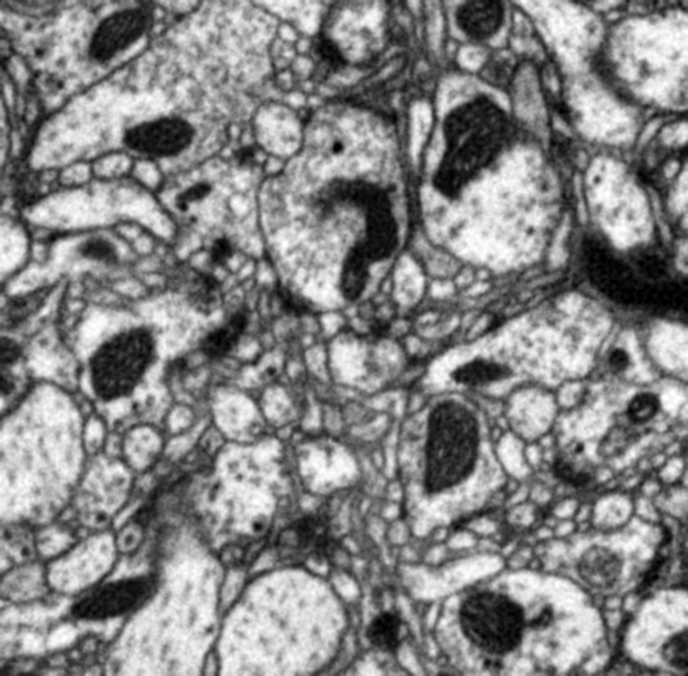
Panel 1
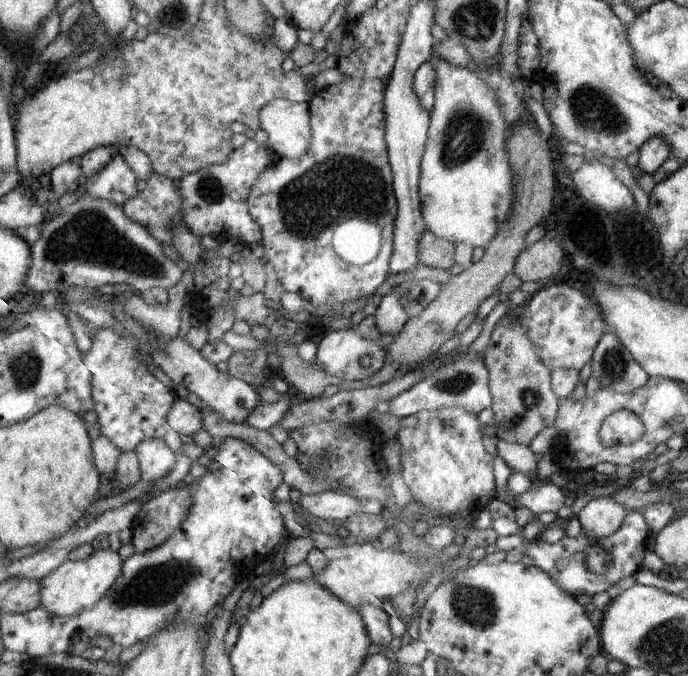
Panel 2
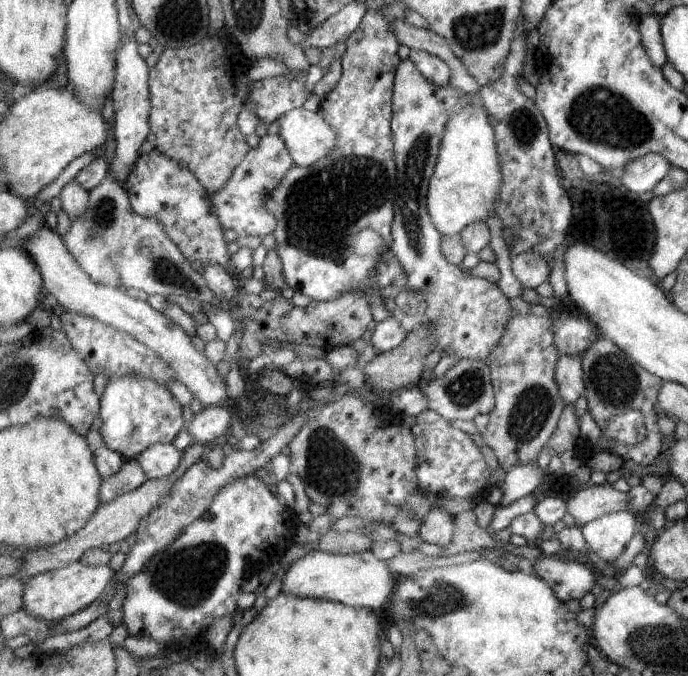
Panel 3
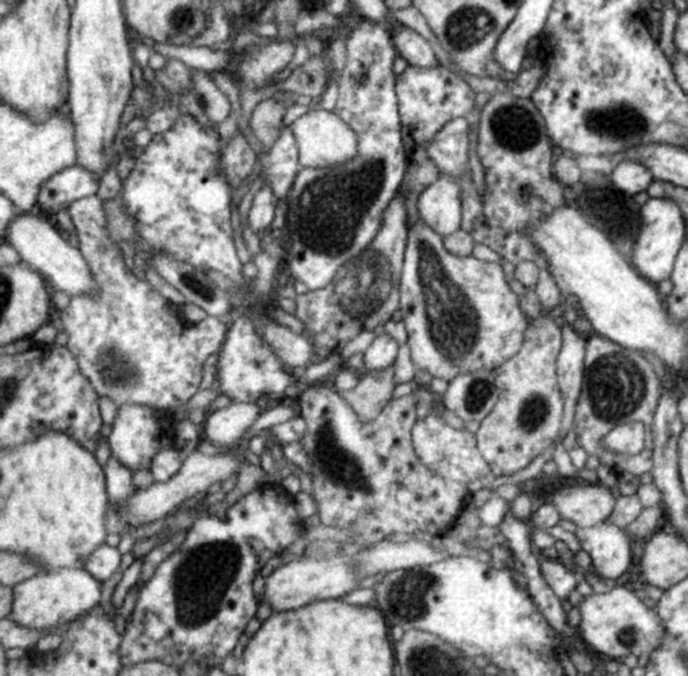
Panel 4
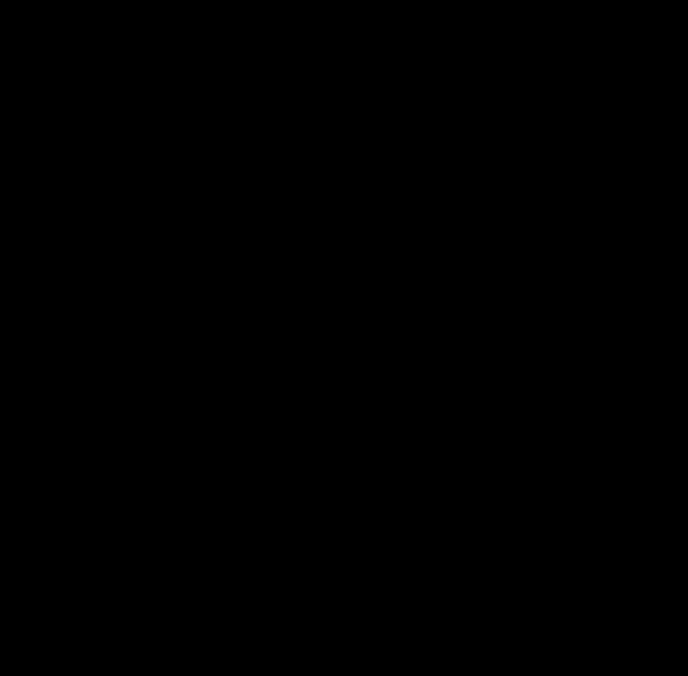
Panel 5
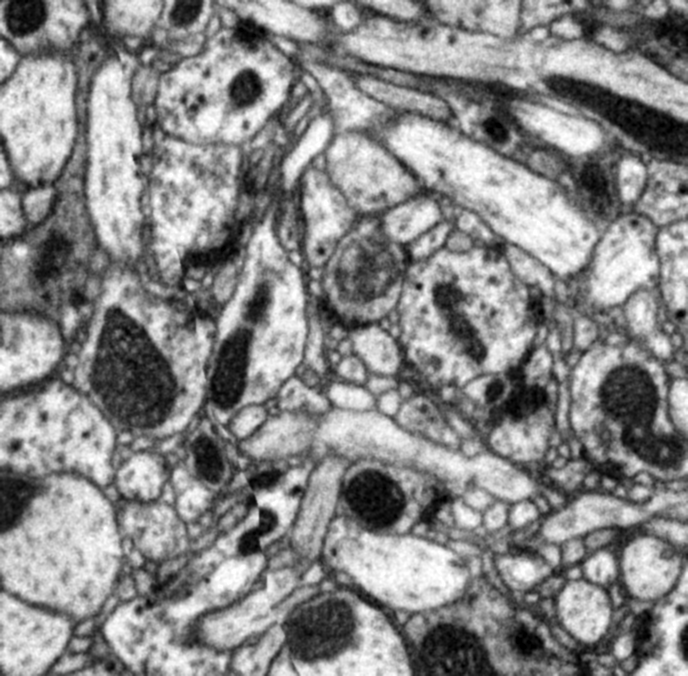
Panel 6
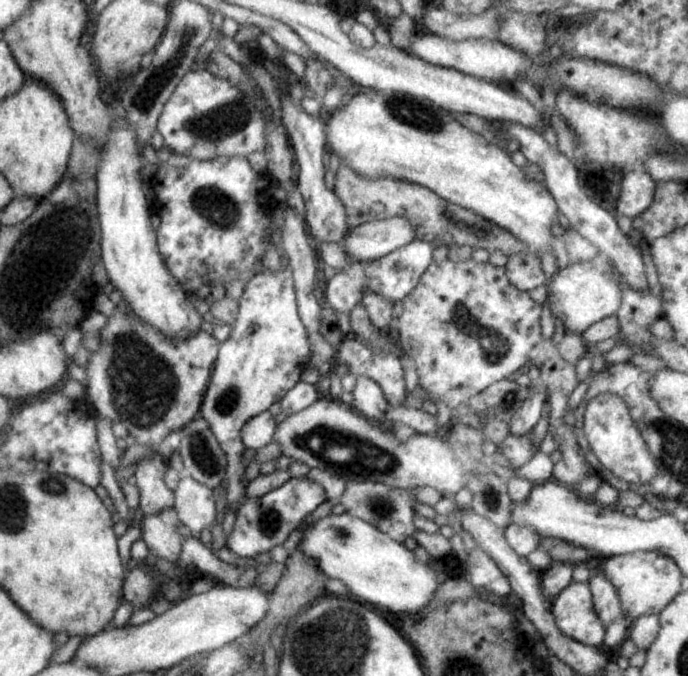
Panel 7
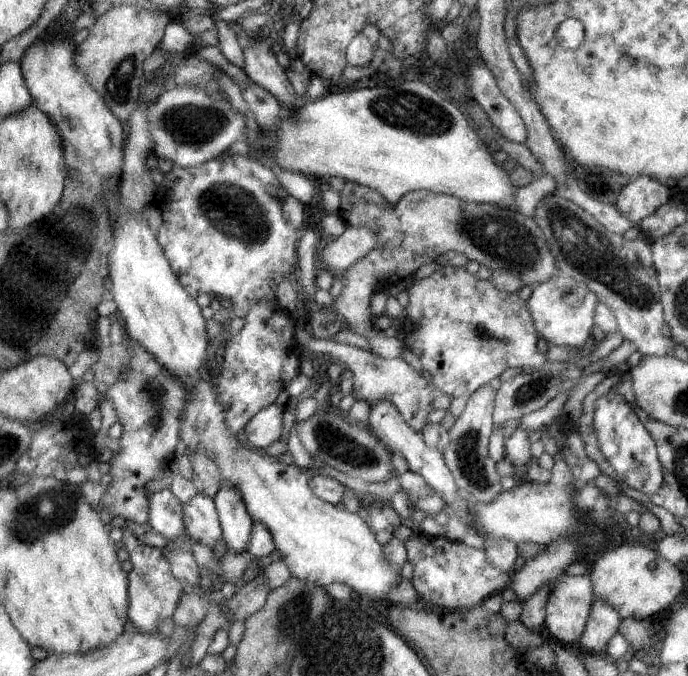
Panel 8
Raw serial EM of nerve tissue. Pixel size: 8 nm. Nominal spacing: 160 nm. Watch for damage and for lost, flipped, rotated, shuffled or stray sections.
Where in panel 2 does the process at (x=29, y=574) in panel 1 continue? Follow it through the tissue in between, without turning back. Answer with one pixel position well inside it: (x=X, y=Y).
(x=16, y=596)

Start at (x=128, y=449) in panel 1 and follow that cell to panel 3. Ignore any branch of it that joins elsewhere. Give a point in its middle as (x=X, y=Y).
(x=159, y=461)

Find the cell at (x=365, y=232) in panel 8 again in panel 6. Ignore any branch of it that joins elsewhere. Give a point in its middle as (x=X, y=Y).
(x=405, y=223)

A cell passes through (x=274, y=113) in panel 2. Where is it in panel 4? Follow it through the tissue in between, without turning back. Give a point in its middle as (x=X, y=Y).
(x=326, y=141)

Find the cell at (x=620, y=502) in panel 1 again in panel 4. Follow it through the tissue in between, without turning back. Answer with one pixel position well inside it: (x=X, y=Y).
(x=609, y=546)

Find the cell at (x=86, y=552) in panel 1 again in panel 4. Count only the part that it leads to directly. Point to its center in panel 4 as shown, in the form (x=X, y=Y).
(x=52, y=600)

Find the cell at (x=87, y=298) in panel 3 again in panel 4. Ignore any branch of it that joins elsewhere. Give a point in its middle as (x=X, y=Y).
(x=42, y=246)

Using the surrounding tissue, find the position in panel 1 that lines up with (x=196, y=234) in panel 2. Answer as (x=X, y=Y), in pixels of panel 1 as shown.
(x=201, y=239)

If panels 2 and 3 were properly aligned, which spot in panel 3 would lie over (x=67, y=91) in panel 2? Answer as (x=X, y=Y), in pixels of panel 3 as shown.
(x=72, y=96)

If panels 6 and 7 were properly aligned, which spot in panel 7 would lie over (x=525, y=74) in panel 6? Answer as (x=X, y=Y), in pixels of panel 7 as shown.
(x=527, y=81)

